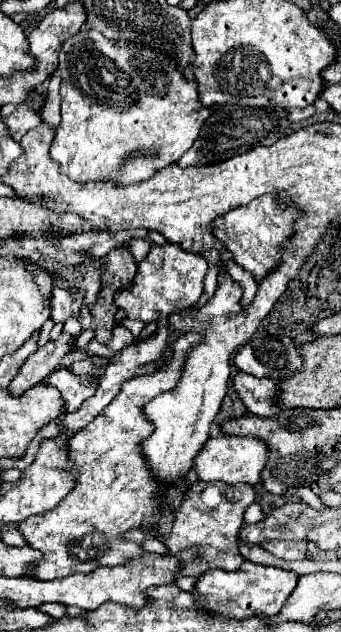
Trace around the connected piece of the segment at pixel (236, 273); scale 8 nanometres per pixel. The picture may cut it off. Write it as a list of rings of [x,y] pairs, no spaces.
[[[227,261],[225,263],[225,273],[229,275],[229,279],[233,283],[237,283],[243,289],[243,297],[241,297],[241,309],[245,309],[247,305],[251,305],[251,301],[255,299],[257,293],[257,281],[251,273],[247,273],[245,269],[241,269],[241,265],[237,265],[235,261]]]

